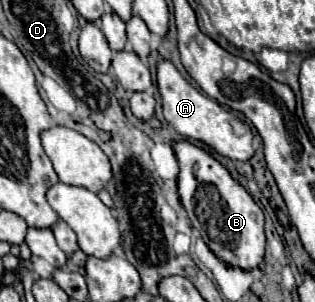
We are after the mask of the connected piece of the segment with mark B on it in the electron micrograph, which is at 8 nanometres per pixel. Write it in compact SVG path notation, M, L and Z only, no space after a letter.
M183 140L175 142L173 150L179 160L179 196L183 208L201 234L211 252L231 268L253 270L263 266L265 258L265 216L263 210L253 202L247 190L231 178L231 174L203 148Z

